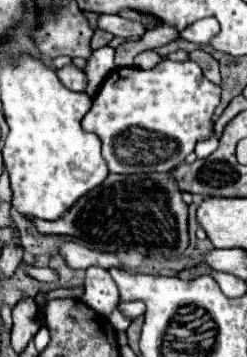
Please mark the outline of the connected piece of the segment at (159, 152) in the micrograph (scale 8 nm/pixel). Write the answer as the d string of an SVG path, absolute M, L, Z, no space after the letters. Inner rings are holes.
M162 60L152 70L116 68L96 92L82 126L102 140L102 156L110 172L170 172L194 152L200 140L212 136L212 114L218 104L220 86L204 78L196 62Z

